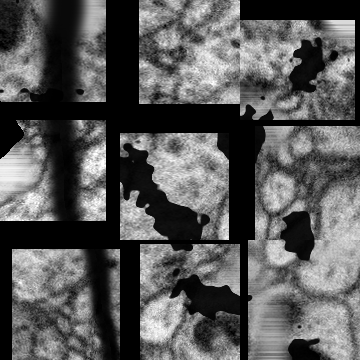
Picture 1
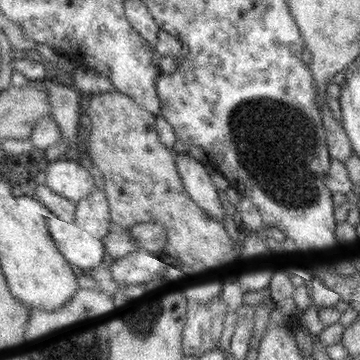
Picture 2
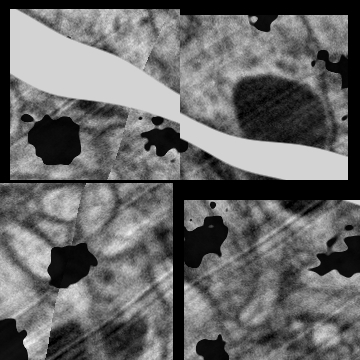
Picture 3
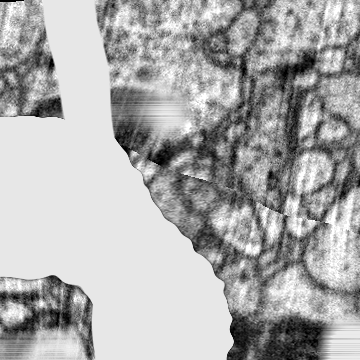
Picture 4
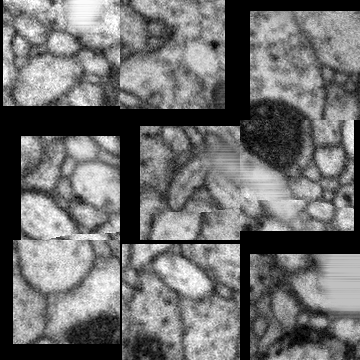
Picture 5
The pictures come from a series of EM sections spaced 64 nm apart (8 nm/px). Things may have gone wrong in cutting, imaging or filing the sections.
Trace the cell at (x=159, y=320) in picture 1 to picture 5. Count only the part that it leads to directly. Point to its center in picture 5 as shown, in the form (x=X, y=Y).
(x=191, y=282)

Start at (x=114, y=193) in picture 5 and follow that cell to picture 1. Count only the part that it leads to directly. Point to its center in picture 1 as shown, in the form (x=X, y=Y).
(x=279, y=188)

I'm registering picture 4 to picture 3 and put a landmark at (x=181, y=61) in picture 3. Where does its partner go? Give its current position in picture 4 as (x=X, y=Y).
(x=219, y=81)

